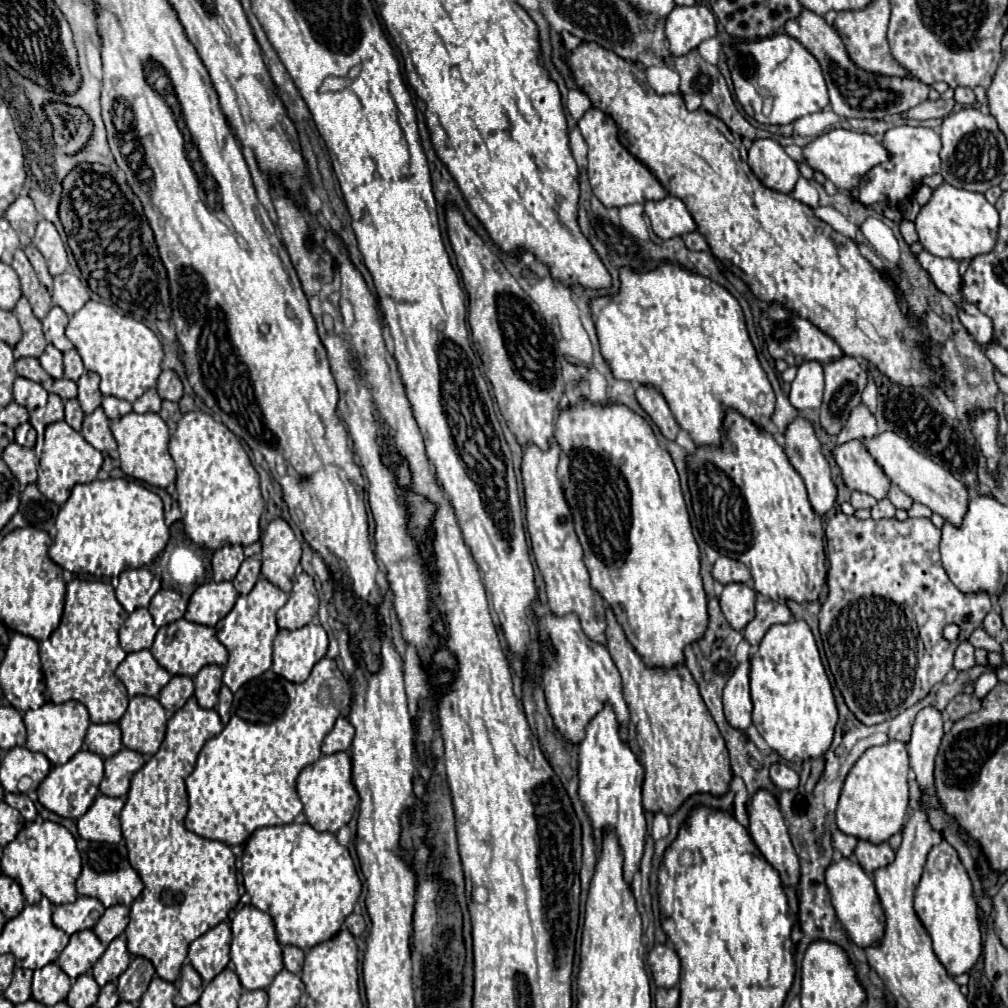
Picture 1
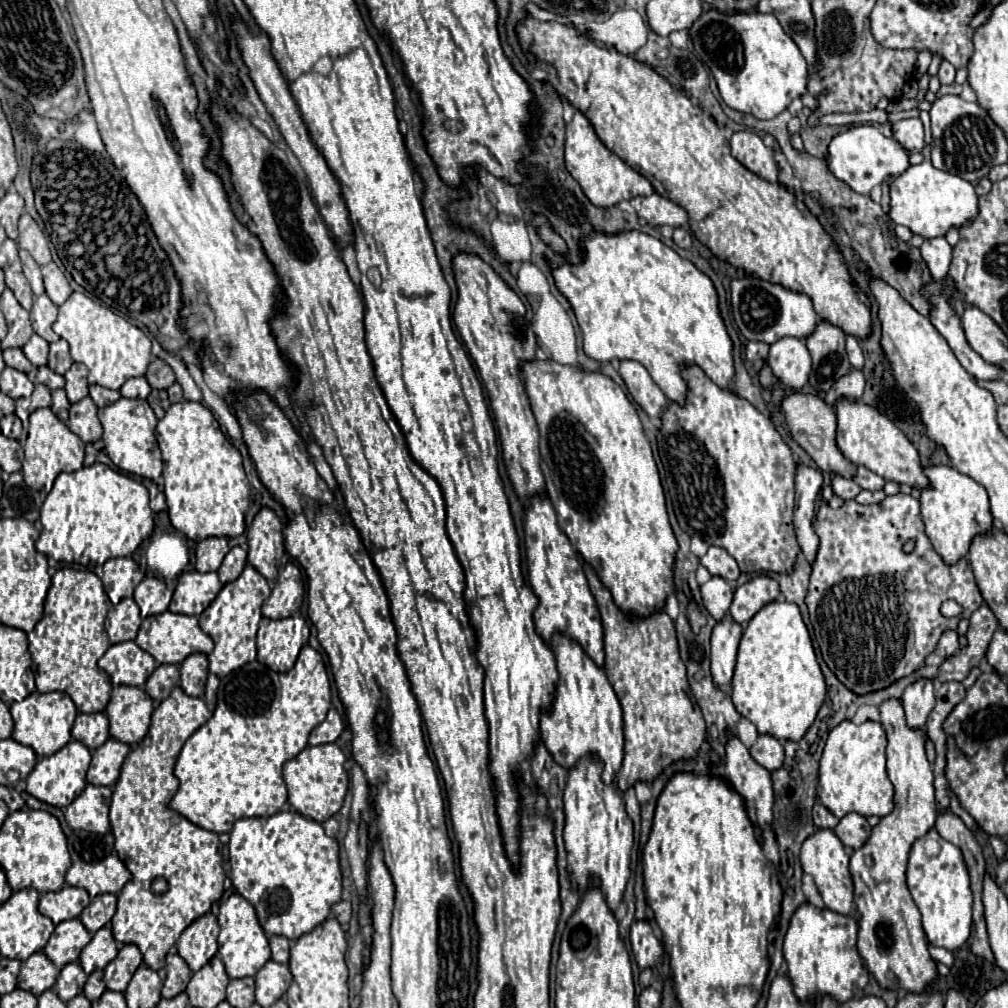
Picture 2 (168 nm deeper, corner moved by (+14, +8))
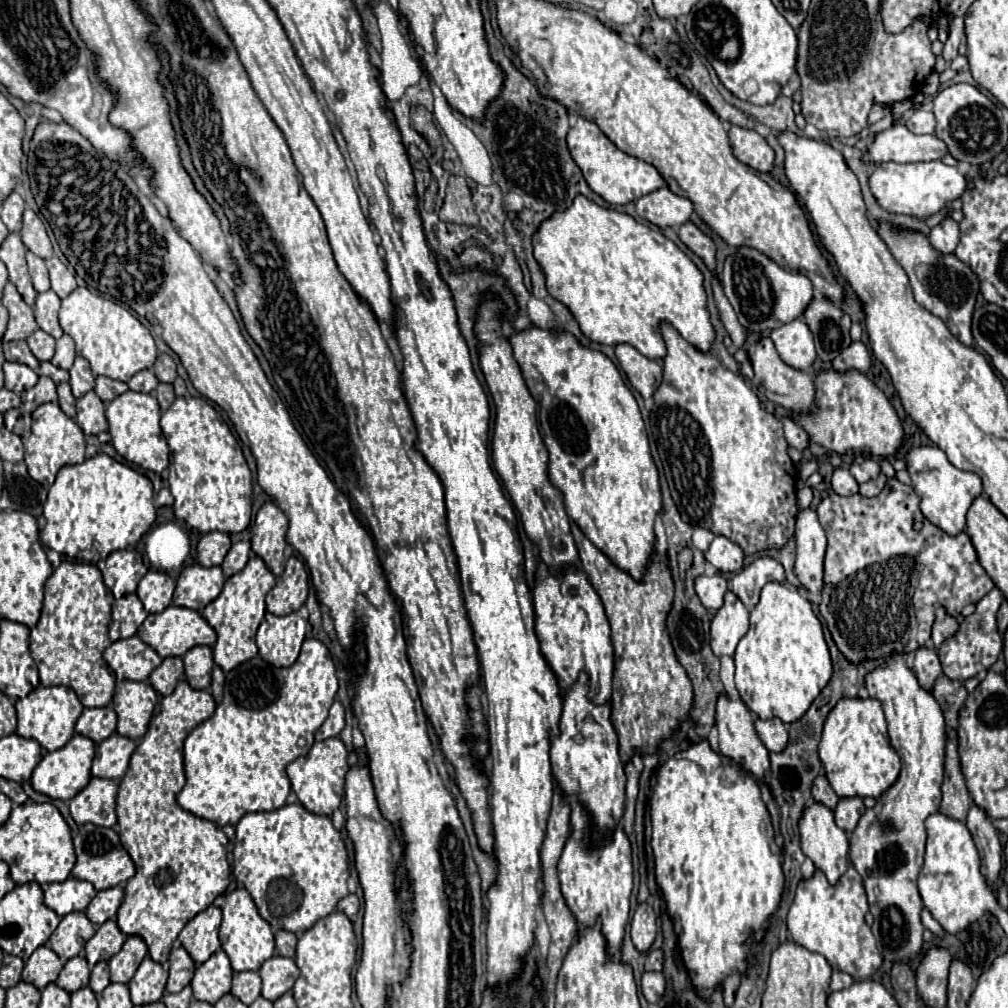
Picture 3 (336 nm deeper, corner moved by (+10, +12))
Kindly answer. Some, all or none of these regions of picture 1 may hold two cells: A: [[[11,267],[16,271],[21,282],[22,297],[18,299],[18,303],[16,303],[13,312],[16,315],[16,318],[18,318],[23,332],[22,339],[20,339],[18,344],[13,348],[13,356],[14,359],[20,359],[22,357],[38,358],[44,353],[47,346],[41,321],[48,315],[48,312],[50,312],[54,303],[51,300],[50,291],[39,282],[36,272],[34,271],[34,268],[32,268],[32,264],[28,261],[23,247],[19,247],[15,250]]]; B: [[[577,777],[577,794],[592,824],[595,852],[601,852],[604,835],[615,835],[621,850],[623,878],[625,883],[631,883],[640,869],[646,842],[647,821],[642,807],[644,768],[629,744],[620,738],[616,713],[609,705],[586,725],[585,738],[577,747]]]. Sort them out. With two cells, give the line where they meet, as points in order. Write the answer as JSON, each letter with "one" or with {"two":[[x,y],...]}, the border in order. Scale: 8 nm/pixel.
{"A":{"two":[[22,296],[27,300],[32,312],[41,320]]},"B":"one"}

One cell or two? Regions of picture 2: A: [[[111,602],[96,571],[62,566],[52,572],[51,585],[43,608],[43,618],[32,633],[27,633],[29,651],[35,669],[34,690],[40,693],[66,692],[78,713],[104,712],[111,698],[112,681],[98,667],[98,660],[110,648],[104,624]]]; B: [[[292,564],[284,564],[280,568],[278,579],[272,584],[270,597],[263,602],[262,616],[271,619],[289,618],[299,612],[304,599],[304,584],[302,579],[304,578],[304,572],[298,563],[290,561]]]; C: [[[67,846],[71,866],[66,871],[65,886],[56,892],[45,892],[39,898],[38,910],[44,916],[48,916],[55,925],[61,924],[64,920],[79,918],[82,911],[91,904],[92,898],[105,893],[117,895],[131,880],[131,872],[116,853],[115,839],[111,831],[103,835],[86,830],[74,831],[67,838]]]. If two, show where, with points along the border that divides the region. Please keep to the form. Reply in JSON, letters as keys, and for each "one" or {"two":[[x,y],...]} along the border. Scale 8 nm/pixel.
{"A":"one","B":"one","C":{"two":[[65,884],[82,887],[91,898]]}}

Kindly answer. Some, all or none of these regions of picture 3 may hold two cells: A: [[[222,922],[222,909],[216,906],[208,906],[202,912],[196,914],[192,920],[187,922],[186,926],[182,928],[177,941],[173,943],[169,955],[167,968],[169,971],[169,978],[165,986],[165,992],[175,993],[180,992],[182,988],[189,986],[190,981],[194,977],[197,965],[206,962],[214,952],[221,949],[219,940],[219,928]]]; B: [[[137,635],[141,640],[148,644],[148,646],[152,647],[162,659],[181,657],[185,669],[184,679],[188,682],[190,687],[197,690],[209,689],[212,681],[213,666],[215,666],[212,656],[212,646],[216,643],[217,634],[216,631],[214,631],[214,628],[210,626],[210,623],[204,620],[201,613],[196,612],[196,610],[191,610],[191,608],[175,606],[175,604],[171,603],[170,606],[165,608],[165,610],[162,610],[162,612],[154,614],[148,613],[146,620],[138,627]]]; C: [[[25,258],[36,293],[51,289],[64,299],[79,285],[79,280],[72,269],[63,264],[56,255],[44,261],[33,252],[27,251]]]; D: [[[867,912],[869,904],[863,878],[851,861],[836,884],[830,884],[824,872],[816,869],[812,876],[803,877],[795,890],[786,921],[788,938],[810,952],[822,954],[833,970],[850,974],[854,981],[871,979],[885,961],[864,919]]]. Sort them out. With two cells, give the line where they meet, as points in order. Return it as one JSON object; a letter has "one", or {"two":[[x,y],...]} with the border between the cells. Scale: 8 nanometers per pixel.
{"A":{"two":[[178,940],[187,952],[197,964]]},"B":{"two":[[211,647],[205,644],[194,645],[180,656]]},"C":{"two":[[45,261],[48,275],[51,288]]},"D":"one"}

